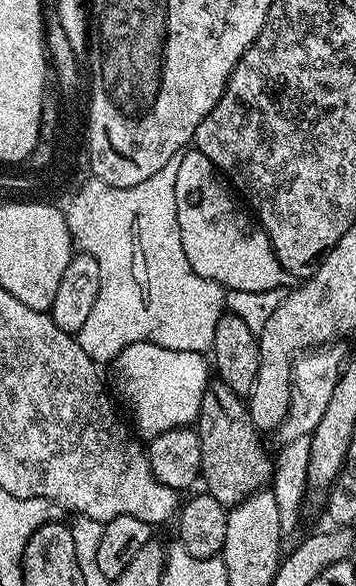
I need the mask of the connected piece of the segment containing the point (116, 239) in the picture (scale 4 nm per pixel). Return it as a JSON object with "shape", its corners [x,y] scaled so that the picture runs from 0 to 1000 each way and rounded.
{"shape":[[[508,266],[475,271],[441,299],[419,299],[419,305],[374,319],[298,317],[289,309],[258,305],[236,329],[222,329],[216,343],[199,348],[199,372],[188,386],[202,413],[230,430],[261,435],[284,456],[284,497],[272,497],[272,517],[261,517],[261,531],[250,531],[239,558],[228,558],[216,570],[222,590],[270,619],[312,619],[357,589],[399,582],[483,594],[486,599],[579,604],[632,527],[685,548],[705,568],[725,572],[767,531],[789,524],[801,505],[792,491],[756,497],[652,493],[635,502],[638,522],[626,522],[626,488],[553,469],[553,462],[531,456],[531,442],[520,442],[520,428],[508,422],[508,394],[497,387],[497,285],[508,285]]]}

